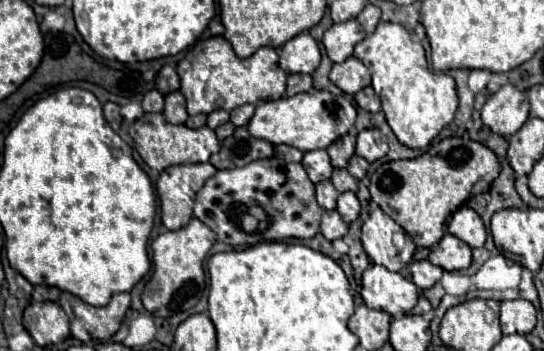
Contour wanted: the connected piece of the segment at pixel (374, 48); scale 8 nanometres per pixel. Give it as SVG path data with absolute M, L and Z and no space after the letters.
M380 22L374 34L356 44L354 56L370 70L371 86L382 100L382 112L404 146L426 148L452 122L458 108L454 78L428 68L422 44L414 42L402 24Z

